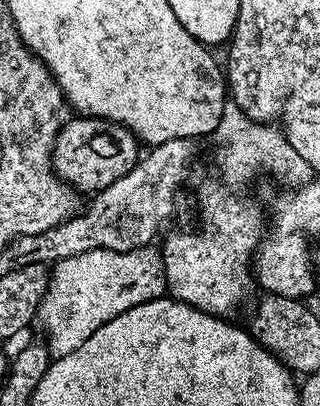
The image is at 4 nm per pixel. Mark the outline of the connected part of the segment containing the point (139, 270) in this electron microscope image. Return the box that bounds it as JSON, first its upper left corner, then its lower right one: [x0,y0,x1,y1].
[35,245,168,356]

